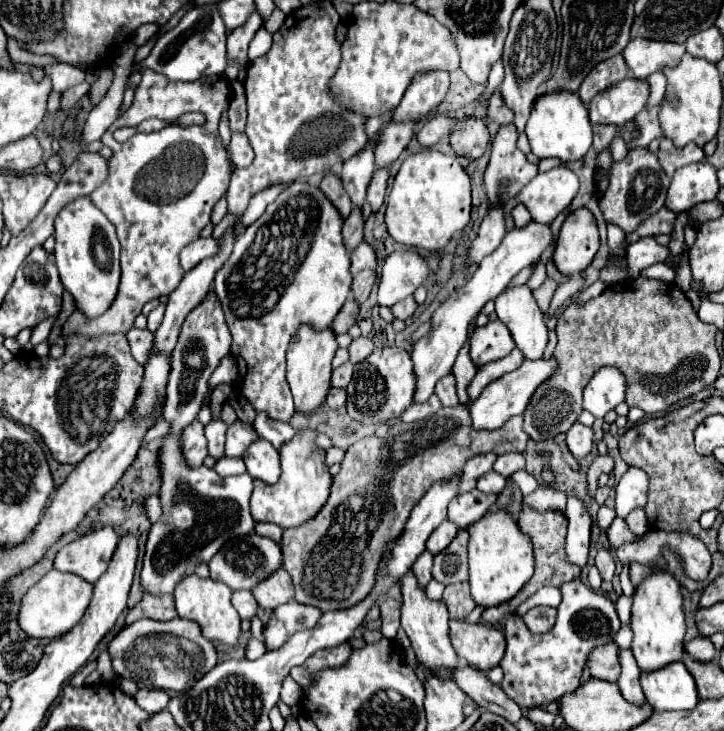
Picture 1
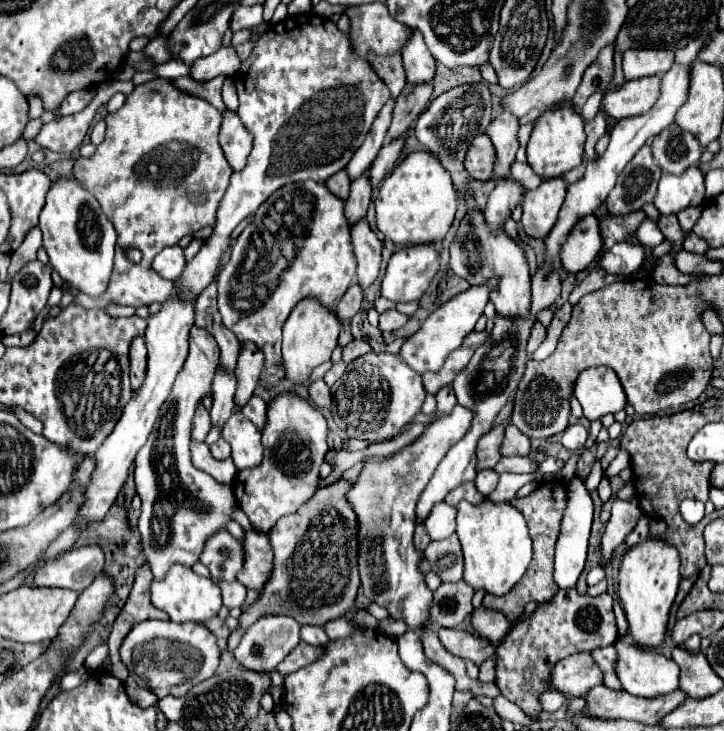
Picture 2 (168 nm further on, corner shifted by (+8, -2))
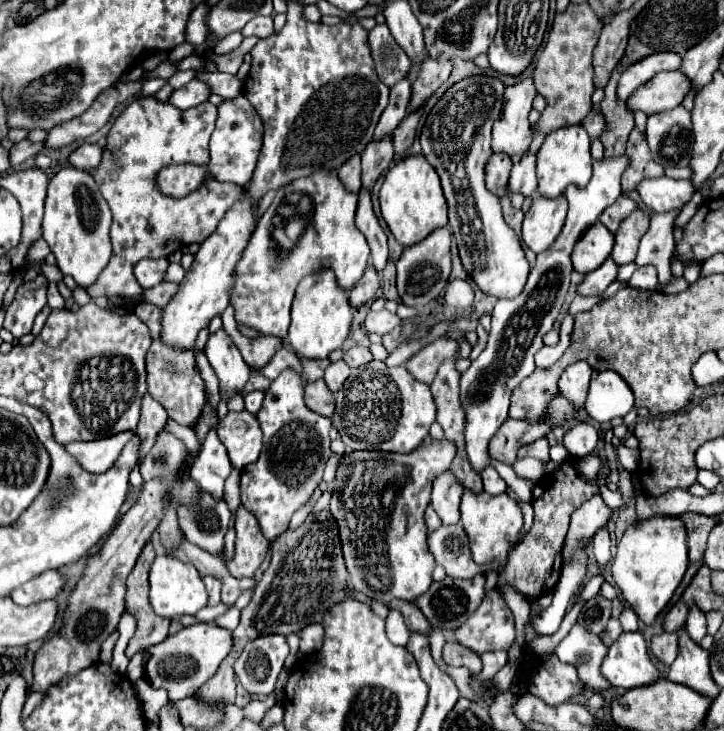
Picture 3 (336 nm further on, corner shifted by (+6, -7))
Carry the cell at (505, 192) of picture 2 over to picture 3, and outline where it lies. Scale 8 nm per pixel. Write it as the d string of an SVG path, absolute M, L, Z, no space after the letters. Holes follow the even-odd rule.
M525 153L519 163L513 165L509 179L511 193L535 195L537 193L537 177L535 177L535 153Z

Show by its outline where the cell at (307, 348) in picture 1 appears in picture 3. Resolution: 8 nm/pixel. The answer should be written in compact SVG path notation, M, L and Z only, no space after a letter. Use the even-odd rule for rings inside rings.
M323 269L303 277L301 283L297 285L287 341L293 345L293 349L299 355L307 359L327 359L327 355L333 349L339 349L347 339L351 321L353 321L353 313L351 313L351 303L347 293L337 283L335 273Z

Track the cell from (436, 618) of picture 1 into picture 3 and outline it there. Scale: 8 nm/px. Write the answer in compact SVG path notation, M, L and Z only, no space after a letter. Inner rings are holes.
M431 437L411 455L347 451L341 457L329 511L337 521L349 581L357 591L381 603L391 599L413 603L415 597L427 591L435 561L427 547L423 513L431 499L433 479L449 469L453 457L455 445L451 441L435 441Z

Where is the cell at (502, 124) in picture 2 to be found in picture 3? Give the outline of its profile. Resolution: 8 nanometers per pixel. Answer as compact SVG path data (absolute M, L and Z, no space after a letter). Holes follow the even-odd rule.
M533 77L505 89L502 115L493 127L493 151L507 155L523 155L531 145L531 123L527 121L537 89Z

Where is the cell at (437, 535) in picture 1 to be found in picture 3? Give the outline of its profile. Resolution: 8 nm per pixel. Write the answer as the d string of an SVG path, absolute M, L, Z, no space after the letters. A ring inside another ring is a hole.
M451 471L441 473L433 481L431 505L435 507L435 511L441 517L443 525L453 525L453 523L459 521L461 495L463 495L463 485L455 479L455 475Z

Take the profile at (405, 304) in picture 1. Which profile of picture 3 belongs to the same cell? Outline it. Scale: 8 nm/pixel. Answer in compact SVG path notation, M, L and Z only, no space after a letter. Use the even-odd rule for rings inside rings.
M387 309L383 311L369 311L367 319L365 319L365 327L369 333L377 333L377 335L385 335L389 333L393 327L397 327L401 323L401 319L395 313L389 313Z

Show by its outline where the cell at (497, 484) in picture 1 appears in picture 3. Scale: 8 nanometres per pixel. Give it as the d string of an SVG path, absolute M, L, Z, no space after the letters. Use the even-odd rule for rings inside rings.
M487 465L483 471L481 471L481 477L483 477L483 489L491 495L499 495L499 493L505 493L507 491L507 483L499 477L499 473L495 471L495 467Z

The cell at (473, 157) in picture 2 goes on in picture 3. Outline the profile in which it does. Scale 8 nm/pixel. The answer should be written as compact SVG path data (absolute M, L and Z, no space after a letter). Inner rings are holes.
M493 153L489 163L487 163L487 189L499 197L509 195L507 183L509 183L509 173L511 173L511 165L509 163L509 155L505 153Z

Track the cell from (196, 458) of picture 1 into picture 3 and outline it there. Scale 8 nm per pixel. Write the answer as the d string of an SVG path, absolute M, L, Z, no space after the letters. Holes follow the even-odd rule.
M141 303L135 307L135 313L143 319L143 323L149 327L151 333L151 347L147 351L147 385L149 395L159 401L171 419L175 419L179 425L193 427L195 419L201 415L205 407L205 385L201 379L201 373L197 369L195 357L191 349L171 347L161 341L161 309L149 303Z

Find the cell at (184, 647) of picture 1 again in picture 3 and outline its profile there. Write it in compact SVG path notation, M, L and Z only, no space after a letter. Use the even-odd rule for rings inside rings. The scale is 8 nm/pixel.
M195 623L169 635L163 643L145 649L145 675L153 687L165 689L171 701L179 701L195 695L199 687L217 673L219 663L229 655L231 647L233 631L221 629L215 623Z

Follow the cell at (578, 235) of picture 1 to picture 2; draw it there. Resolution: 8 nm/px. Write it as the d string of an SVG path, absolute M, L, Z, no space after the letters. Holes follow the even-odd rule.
M585 216L573 226L565 246L561 246L561 264L567 272L577 274L599 256L599 250L601 250L599 222L595 216Z

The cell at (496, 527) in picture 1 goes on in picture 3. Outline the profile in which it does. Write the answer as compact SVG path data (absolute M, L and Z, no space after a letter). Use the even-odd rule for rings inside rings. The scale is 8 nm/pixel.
M463 493L461 499L461 523L469 535L469 547L475 563L491 563L497 561L501 565L507 563L507 555L513 549L513 543L523 527L523 513L519 505L507 495L489 495L489 493Z

